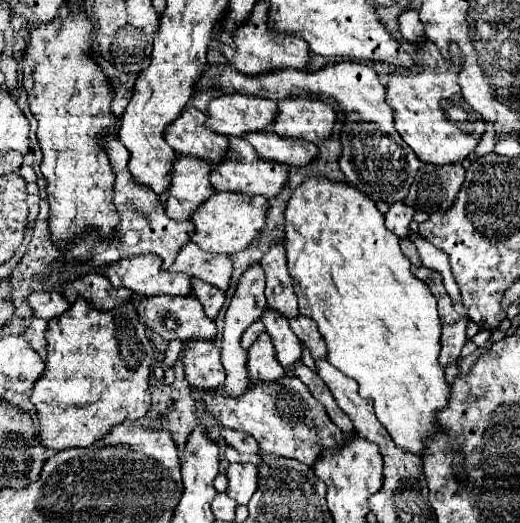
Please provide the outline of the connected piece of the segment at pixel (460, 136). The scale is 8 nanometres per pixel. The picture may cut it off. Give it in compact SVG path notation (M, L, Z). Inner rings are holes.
M456 43L450 44L451 62L446 62L438 48L426 44L426 70L422 74L390 74L386 86L386 102L394 108L394 126L402 140L414 150L422 162L456 164L468 158L482 140L486 128L474 126L482 118L462 100L458 86L458 65L464 62Z

